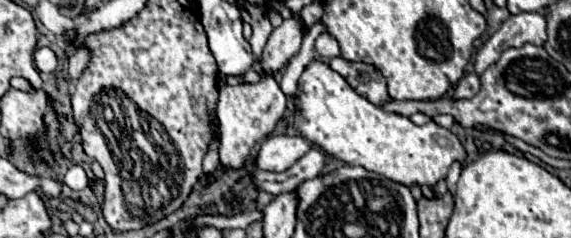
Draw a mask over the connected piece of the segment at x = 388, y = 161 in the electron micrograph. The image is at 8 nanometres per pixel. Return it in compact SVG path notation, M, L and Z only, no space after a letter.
M313 61L303 71L295 95L297 115L293 125L307 141L319 145L335 159L359 165L405 187L435 187L437 181L447 177L455 161L463 163L467 157L465 147L449 129L439 127L435 121L419 127L409 117L383 111L357 95L355 89L323 61Z

